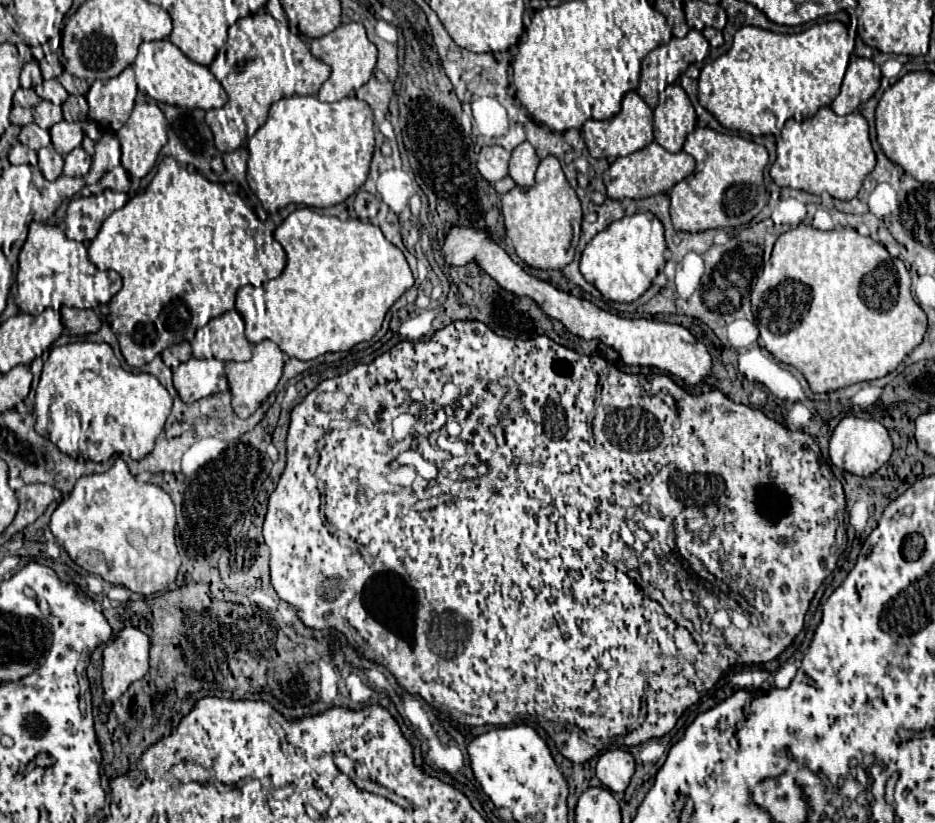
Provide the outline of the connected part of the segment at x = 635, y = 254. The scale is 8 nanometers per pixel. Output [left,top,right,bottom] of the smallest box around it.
[580,212,666,302]

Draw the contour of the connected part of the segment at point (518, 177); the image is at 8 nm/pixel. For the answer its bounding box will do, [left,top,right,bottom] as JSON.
[510,142,540,188]

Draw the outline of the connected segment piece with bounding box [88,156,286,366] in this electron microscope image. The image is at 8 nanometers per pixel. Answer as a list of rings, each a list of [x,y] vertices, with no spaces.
[[[166,156],[166,158],[160,162],[156,176],[152,178],[152,182],[148,184],[148,188],[146,188],[142,194],[130,198],[128,204],[126,204],[122,210],[112,212],[112,214],[104,220],[104,224],[102,224],[102,228],[100,228],[100,232],[98,232],[98,236],[92,240],[92,244],[90,244],[90,248],[88,248],[88,258],[90,258],[90,262],[96,264],[100,270],[116,270],[116,272],[122,276],[122,280],[124,280],[124,288],[110,300],[110,316],[108,316],[108,322],[110,322],[110,328],[114,330],[114,334],[118,336],[120,350],[122,350],[122,354],[124,354],[124,358],[126,358],[126,362],[128,362],[130,366],[144,366],[144,364],[148,364],[154,356],[158,356],[158,354],[160,354],[164,348],[168,348],[170,344],[176,344],[176,342],[182,342],[182,340],[188,340],[188,342],[190,342],[190,340],[194,338],[196,328],[198,328],[198,310],[200,310],[202,304],[212,304],[214,316],[220,316],[220,314],[224,314],[224,312],[235,308],[235,298],[238,288],[242,288],[242,286],[246,286],[246,284],[262,286],[264,282],[278,278],[278,276],[282,274],[284,266],[286,266],[286,252],[284,252],[284,248],[274,240],[272,234],[268,234],[268,232],[264,230],[264,224],[258,220],[258,216],[254,214],[254,210],[250,210],[250,208],[246,206],[246,202],[244,202],[240,196],[228,194],[222,184],[216,184],[216,182],[206,180],[206,178],[196,170],[188,172],[186,166],[176,164],[176,160],[170,158],[170,156]]]

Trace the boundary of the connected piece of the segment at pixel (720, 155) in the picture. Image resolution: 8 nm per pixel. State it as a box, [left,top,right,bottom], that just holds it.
[670,128,768,232]

